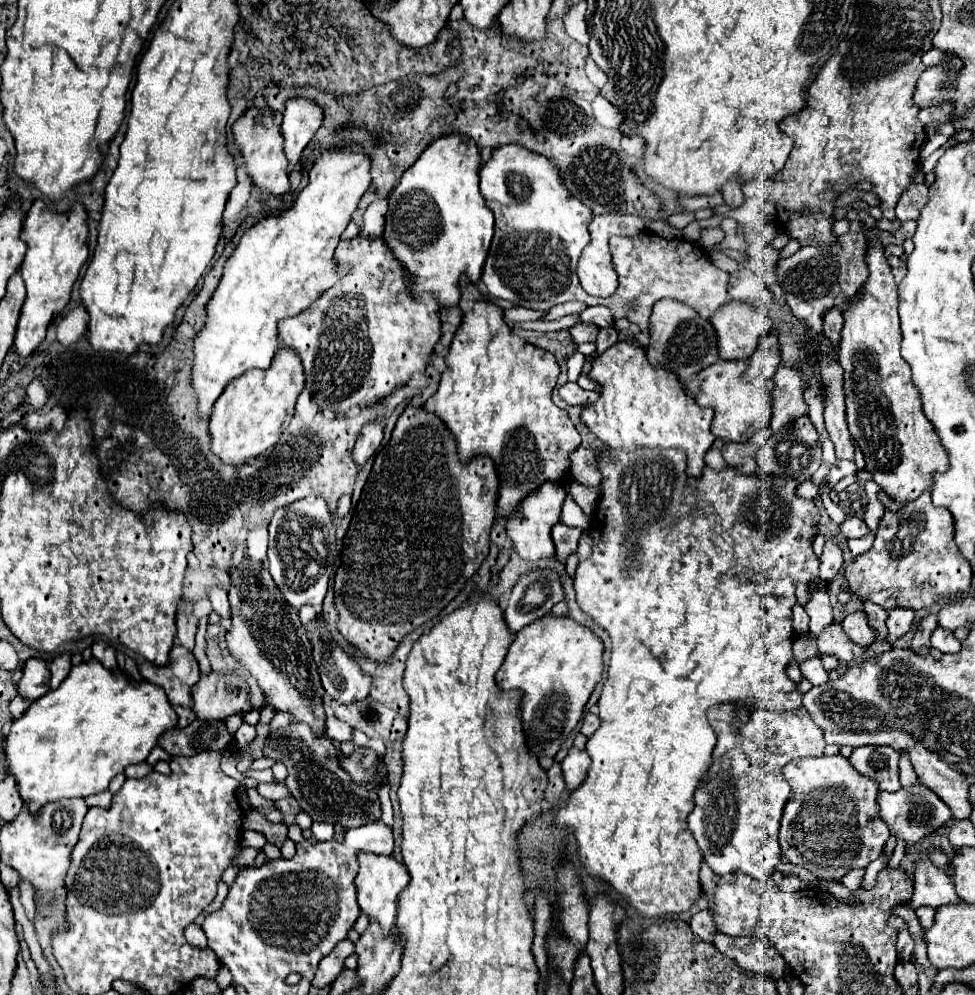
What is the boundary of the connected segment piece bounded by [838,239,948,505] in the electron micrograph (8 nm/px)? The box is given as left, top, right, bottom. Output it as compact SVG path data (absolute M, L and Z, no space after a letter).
M872 239L866 259L870 269L866 291L858 303L854 303L850 309L844 309L846 321L838 349L838 361L844 367L846 419L852 437L858 441L858 447L864 453L866 471L872 473L872 479L890 499L906 505L934 487L932 473L948 469L948 453L944 453L940 437L936 437L936 429L928 425L928 417L924 417L920 395L910 379L908 365L904 357L900 357L900 317L896 317L898 293L894 275L884 257L884 247Z

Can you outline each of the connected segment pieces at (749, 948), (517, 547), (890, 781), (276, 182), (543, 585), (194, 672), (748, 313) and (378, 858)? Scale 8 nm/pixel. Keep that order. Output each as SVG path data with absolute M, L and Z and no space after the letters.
M718 933L714 937L714 947L726 957L734 959L746 971L782 979L788 969L780 953L776 953L768 941L760 937L728 937L724 933Z
M544 483L538 493L528 495L522 501L522 515L508 519L506 531L508 537L514 545L514 551L520 555L524 561L540 561L540 559L550 559L554 555L554 543L552 543L552 527L560 521L560 509L564 501L564 487L558 487L554 483Z
M856 747L850 755L852 767L878 783L880 791L898 791L898 757L900 753L892 747Z
M248 109L232 127L234 143L238 147L238 153L244 159L246 175L252 179L252 185L268 195L282 195L290 183L288 183L288 159L282 149L282 135L280 127L274 123L272 109Z
M534 569L528 575L522 575L504 611L504 621L510 633L518 633L528 623L544 617L550 609L564 601L564 591L558 581L558 575L552 569Z
M174 647L170 653L170 663L166 667L152 665L144 661L140 673L146 681L164 687L172 705L182 705L192 709L192 687L200 679L198 663L194 655L184 647Z
M728 301L710 319L718 335L718 355L724 361L748 361L772 321L766 311L758 311L740 301Z
M360 853L358 855L360 869L356 875L356 891L358 891L358 905L364 915L378 921L382 931L388 935L394 929L396 913L398 913L398 895L408 885L410 875L406 867L392 857L386 855L374 855L374 853Z

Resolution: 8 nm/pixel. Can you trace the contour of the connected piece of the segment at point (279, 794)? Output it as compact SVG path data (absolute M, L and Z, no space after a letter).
M259 783L257 791L260 796L272 801L291 795L284 783Z

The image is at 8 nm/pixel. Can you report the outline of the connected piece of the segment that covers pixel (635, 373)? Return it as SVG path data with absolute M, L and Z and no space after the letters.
M620 341L592 361L590 377L602 385L602 395L590 407L584 407L582 421L602 443L602 461L612 459L610 451L678 447L686 453L686 473L690 477L702 475L704 455L716 439L710 431L714 411L696 405L694 399L684 393L682 383L672 373L652 367L642 347Z

